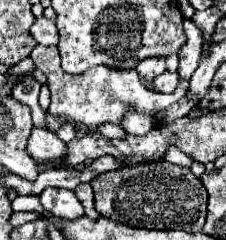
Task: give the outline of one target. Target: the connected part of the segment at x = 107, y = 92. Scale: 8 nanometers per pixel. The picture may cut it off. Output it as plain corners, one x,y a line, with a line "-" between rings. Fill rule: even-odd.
35,46
31,52
35,68
47,76
47,86
51,90
51,104
47,112
53,118
63,118
71,126
99,126
105,122
121,124
127,108
133,108
141,114
157,114
181,100
189,88
189,80
179,80
179,88
173,94
161,94
149,90
143,82
139,82
139,74
135,70
113,70
109,66
95,66
83,74
65,74
59,66
57,48

